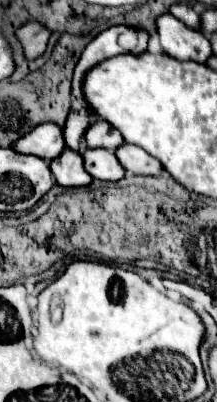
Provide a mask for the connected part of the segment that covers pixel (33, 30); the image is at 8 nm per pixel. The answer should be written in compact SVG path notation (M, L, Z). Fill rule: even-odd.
M29 21L21 29L17 29L17 37L19 37L19 41L25 49L25 57L27 59L37 59L45 53L51 31L47 31L47 27L43 27L43 23Z

